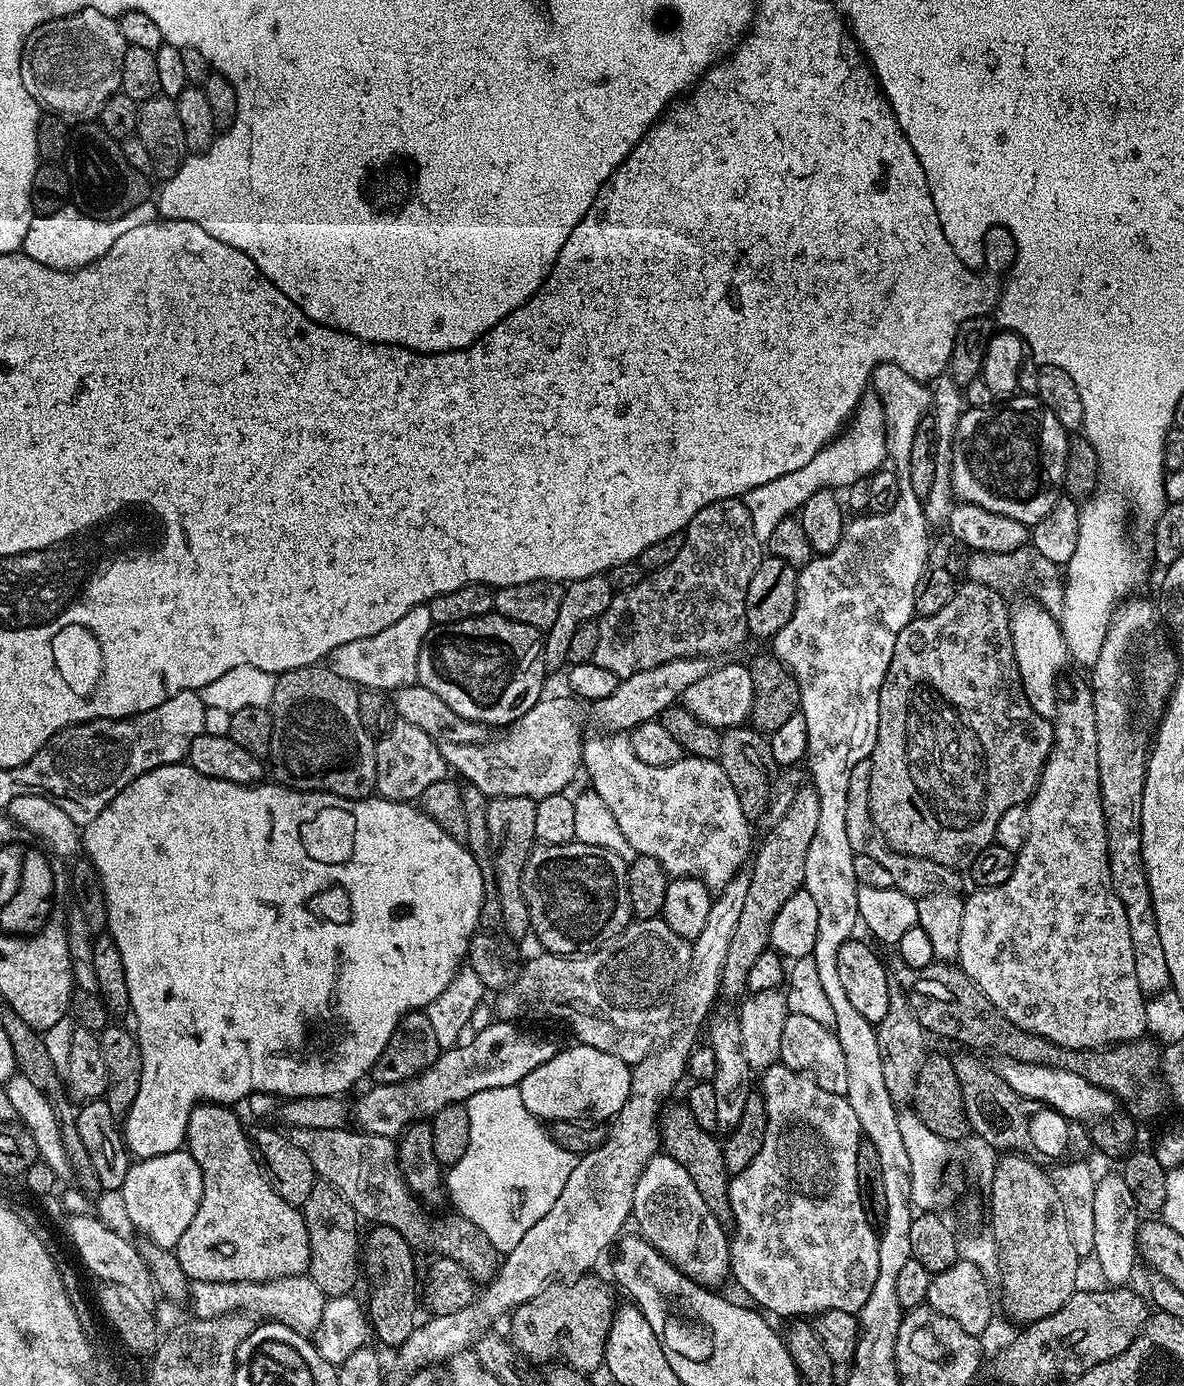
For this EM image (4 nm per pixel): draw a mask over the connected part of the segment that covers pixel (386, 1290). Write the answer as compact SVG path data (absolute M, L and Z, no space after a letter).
M377 1224L375 1227L371 1229L372 1237L367 1237L366 1240L366 1252L368 1248L368 1276L372 1279L372 1320L370 1316L370 1326L374 1331L375 1337L376 1334L380 1338L381 1342L384 1344L389 1344L392 1350L395 1350L400 1347L400 1344L406 1342L406 1338L410 1338L410 1334L412 1331L416 1329L418 1323L418 1317L416 1317L416 1256L412 1251L414 1251L413 1245L401 1234L401 1232L396 1228L391 1228L390 1226L386 1226L385 1224Z

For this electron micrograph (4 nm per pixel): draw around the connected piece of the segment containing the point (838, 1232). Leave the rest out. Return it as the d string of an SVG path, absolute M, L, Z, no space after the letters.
M779 1062L771 1064L770 1067L763 1069L761 1076L764 1077L761 1078L760 1084L758 1080L758 1092L766 1109L762 1150L758 1150L754 1162L750 1162L746 1170L735 1173L728 1182L728 1211L730 1220L736 1223L736 1229L732 1228L730 1232L731 1279L736 1279L740 1283L741 1290L753 1300L749 1300L753 1305L759 1306L765 1313L773 1312L776 1316L808 1318L813 1314L830 1310L859 1313L866 1298L870 1298L870 1290L874 1290L874 1278L878 1278L878 1232L866 1218L866 1210L862 1210L862 1198L858 1194L858 1146L862 1139L858 1118L847 1096L830 1094L830 1090L822 1090L822 1086L814 1083L811 1076L792 1072L785 1064Z

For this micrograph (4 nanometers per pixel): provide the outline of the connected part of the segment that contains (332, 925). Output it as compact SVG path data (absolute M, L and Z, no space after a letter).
M181 762L181 763L178 763L178 764L167 764L167 765L166 765L166 766L158 766L158 767L157 767L157 768L155 768L155 769L154 769L154 770L150 770L150 771L149 771L149 772L147 772L147 773L146 773L146 774L142 774L142 775L141 775L141 776L139 776L139 777L138 777L138 778L134 778L134 782L130 782L130 786L126 786L126 790L122 790L122 791L121 791L121 792L120 792L120 793L119 793L119 794L118 794L118 798L114 798L114 802L110 802L110 806L106 806L106 810L102 810L102 814L98 814L98 818L94 818L94 822L90 822L90 823L89 823L89 824L85 824L85 825L83 825L83 828L82 828L82 852L83 852L83 855L84 855L84 856L85 856L85 857L87 857L87 859L89 859L89 860L91 860L91 862L92 862L92 864L93 864L93 865L94 865L94 867L96 867L96 869L97 869L97 870L98 870L98 874L99 874L99 875L100 875L100 881L101 881L101 882L102 882L102 886L103 886L103 887L104 887L104 893L105 893L105 894L106 894L106 910L107 910L107 911L108 911L108 922L107 922L107 925L106 925L106 932L107 932L107 935L110 935L110 936L112 936L112 937L113 937L113 938L114 938L114 942L115 942L115 943L116 943L116 945L117 945L117 946L118 946L118 954L122 954L122 966L123 966L123 967L124 967L124 969L125 969L125 970L126 970L126 990L127 990L127 991L128 991L128 1006L129 1006L129 1009L130 1009L130 1016L133 1016L133 1018L134 1018L134 1019L136 1019L136 1028L135 1028L135 1027L134 1027L134 1035L135 1035L135 1037L136 1037L136 1040L137 1040L137 1041L138 1041L138 1043L139 1043L139 1044L140 1044L140 1049L141 1049L141 1050L142 1050L142 1082L141 1082L141 1083L140 1083L140 1085L139 1085L139 1086L138 1086L138 1094L137 1094L137 1095L136 1095L136 1100L135 1100L135 1101L134 1101L134 1103L133 1103L133 1104L132 1104L132 1105L131 1105L131 1106L130 1106L130 1110L129 1110L129 1111L128 1111L128 1112L127 1112L127 1114L126 1114L126 1115L125 1115L125 1116L124 1116L124 1117L123 1117L123 1120L122 1120L122 1131L123 1131L123 1134L124 1134L124 1143L125 1143L125 1144L127 1144L127 1146L128 1146L128 1150L129 1150L129 1153L131 1153L131 1155L132 1155L132 1156L133 1156L133 1157L136 1157L136 1158L139 1158L139 1159L142 1159L142 1160L149 1160L149 1158L151 1158L151 1157L152 1157L152 1156L161 1156L161 1155L162 1155L162 1154L170 1154L170 1153L171 1153L171 1152L178 1152L178 1151L181 1151L181 1149L183 1149L183 1148L184 1148L184 1147L185 1147L185 1144L186 1144L186 1133L187 1133L187 1130L188 1130L188 1119L189 1119L189 1118L190 1118L190 1114L191 1114L191 1113L192 1113L192 1109L193 1109L193 1108L195 1108L195 1107L196 1107L196 1105L197 1105L197 1104L199 1104L199 1103L201 1103L201 1102L207 1102L207 1103L210 1103L210 1104L222 1104L222 1105L225 1105L225 1106L236 1106L236 1104L237 1104L237 1105L239 1105L239 1104L240 1104L240 1103L241 1103L241 1102L242 1102L242 1101L243 1101L243 1100L244 1100L244 1099L246 1099L246 1097L248 1097L248 1096L249 1096L249 1095L250 1095L250 1094L254 1094L254 1093L255 1093L255 1092L266 1092L266 1093L268 1093L268 1095L270 1095L270 1096L274 1096L274 1097L277 1097L277 1098L306 1098L306 1097L307 1097L307 1096L338 1096L338 1097L343 1097L343 1096L344 1096L344 1095L345 1095L345 1093L344 1093L344 1092L348 1092L348 1091L350 1091L350 1090L351 1090L351 1088L352 1088L352 1087L354 1087L354 1086L355 1086L355 1084L356 1084L356 1083L358 1083L358 1082L359 1082L359 1080L360 1080L360 1079L362 1079L362 1078L363 1078L363 1076L365 1076L365 1077L367 1077L367 1076L368 1076L368 1075L369 1075L369 1073L371 1073L371 1071L372 1071L372 1067L373 1067L373 1066L374 1066L374 1062L378 1062L378 1058L379 1058L379 1057L380 1057L380 1055L381 1055L381 1054L382 1054L382 1050L386 1050L386 1046L387 1046L387 1045L388 1045L388 1043L389 1043L389 1042L390 1042L390 1038L391 1038L391 1037L392 1037L392 1035L393 1035L393 1034L394 1034L394 1030L395 1030L395 1029L396 1029L396 1027L397 1027L397 1026L399 1026L399 1024L400 1024L400 1019L401 1019L401 1018L402 1018L402 1017L404 1017L404 1015L406 1015L406 1013L408 1013L408 1012L418 1012L418 1011L421 1011L421 1010L424 1010L424 1009L427 1009L427 1006L428 1006L428 1004L429 1004L429 1003L430 1003L430 1002L434 1002L434 998L438 998L438 994L442 994L442 990L446 990L446 986L450 986L450 982L451 982L451 981L452 981L452 980L453 980L453 978L454 978L454 977L455 977L455 976L456 976L456 973L457 973L457 972L459 972L459 971L460 971L460 969L461 969L461 967L462 967L462 965L463 965L463 964L464 964L464 963L465 963L465 960L466 960L466 957L467 957L467 955L468 955L468 947L469 947L469 946L470 946L470 942L471 942L471 941L472 941L472 936L473 936L473 934L475 934L475 932L476 932L476 927L477 927L477 926L478 926L478 922L479 922L479 921L480 921L480 915L481 915L481 914L482 914L482 902L483 902L483 901L484 901L484 879L483 879L483 878L482 878L482 870L478 870L478 862L477 862L477 861L476 861L476 859L475 859L475 858L474 858L474 854L470 854L470 850L469 850L469 849L468 849L468 848L467 848L467 846L465 846L465 845L464 845L464 844L463 844L463 843L461 843L461 841L459 841L459 840L455 840L455 838L453 838L453 837L452 837L452 836L451 836L451 835L450 835L450 834L446 834L446 830L442 830L442 826L438 826L438 822L434 822L434 818L430 818L430 817L429 817L429 816L428 816L428 815L426 815L426 814L425 814L425 812L423 812L423 811L422 811L422 810L421 810L421 809L420 809L420 808L419 808L419 807L417 807L417 805L416 805L416 804L415 804L415 803L412 803L412 802L401 802L401 801L398 801L398 800L385 800L385 799L383 799L383 798L369 798L369 799L367 799L367 800L347 800L347 799L346 799L346 798L342 798L342 797L341 797L341 796L335 796L335 795L334 795L334 794L330 794L330 793L329 793L329 792L300 792L300 791L298 791L298 789L297 789L297 788L285 788L285 787L284 787L284 785L283 785L283 784L281 784L281 783L279 783L279 782L271 782L271 783L272 783L272 784L268 784L268 783L269 783L269 782L261 782L261 783L258 783L258 784L235 784L235 783L234 783L234 782L226 782L226 781L225 781L225 780L219 780L219 779L218 779L218 778L206 778L206 774L198 774L198 770L194 770L194 769L193 769L193 768L191 768L191 766L190 766L190 765L188 765L188 763L186 763L186 762Z

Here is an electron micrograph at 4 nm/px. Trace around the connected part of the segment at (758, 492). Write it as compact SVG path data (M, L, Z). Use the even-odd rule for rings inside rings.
M865 394L844 431L822 451L814 454L814 458L810 458L806 466L790 474L782 474L782 478L774 478L774 482L766 482L748 493L746 503L754 538L767 542L770 534L774 534L774 526L799 513L800 507L804 505L806 498L810 498L810 494L823 488L841 490L847 484L856 484L859 480L867 481L873 472L881 471L885 467L887 455L884 411L880 398L875 394Z

